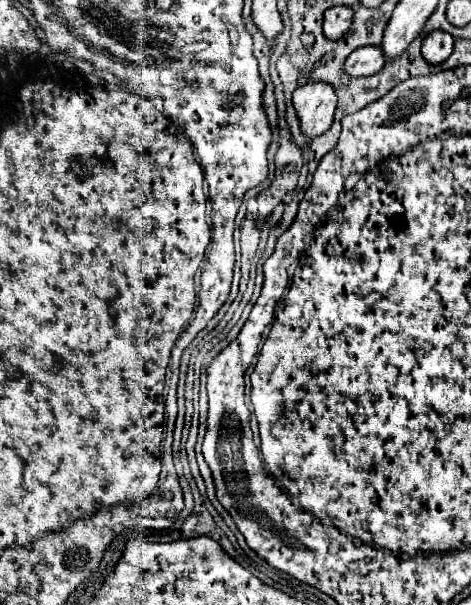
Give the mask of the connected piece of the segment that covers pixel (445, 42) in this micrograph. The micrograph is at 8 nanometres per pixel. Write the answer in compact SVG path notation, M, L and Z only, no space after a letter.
M433 30L425 40L423 40L423 58L429 64L441 64L443 60L447 60L453 52L453 42L455 38L445 32L445 30Z

